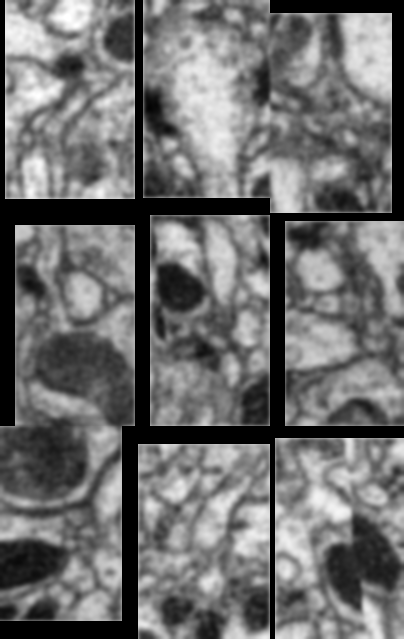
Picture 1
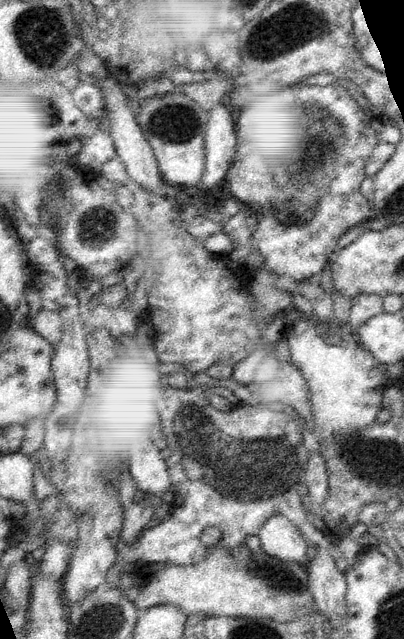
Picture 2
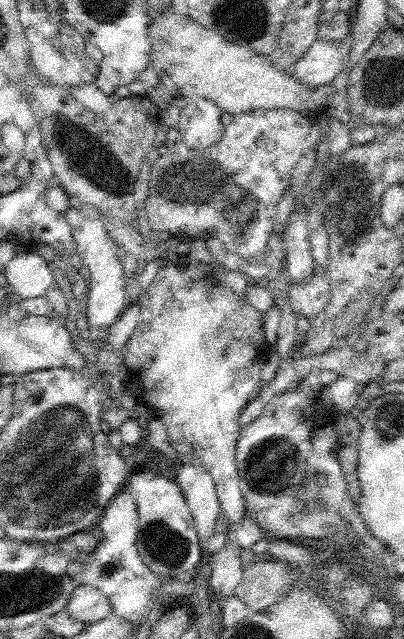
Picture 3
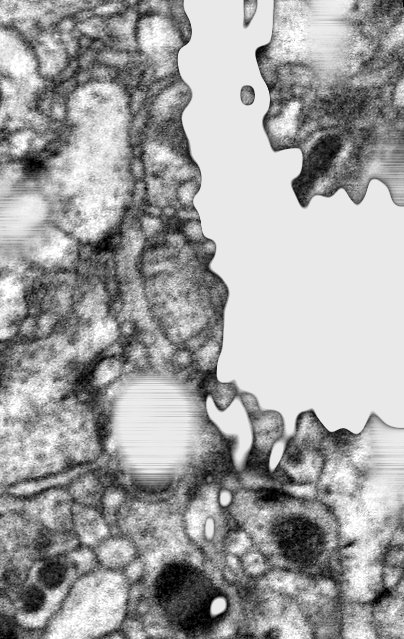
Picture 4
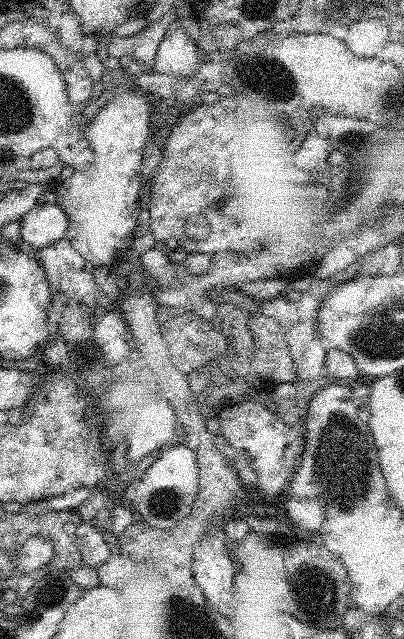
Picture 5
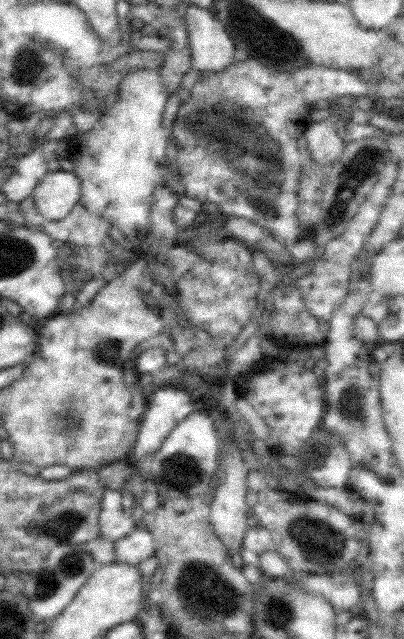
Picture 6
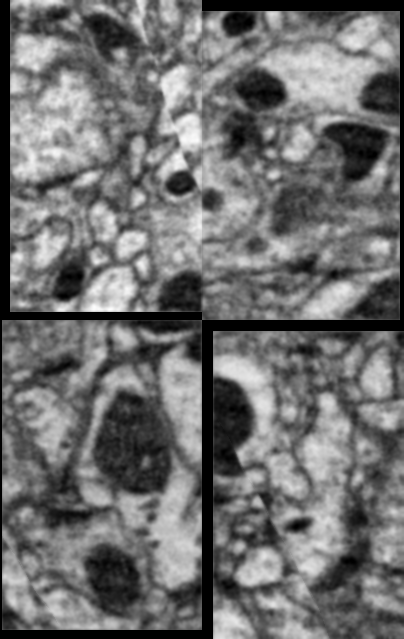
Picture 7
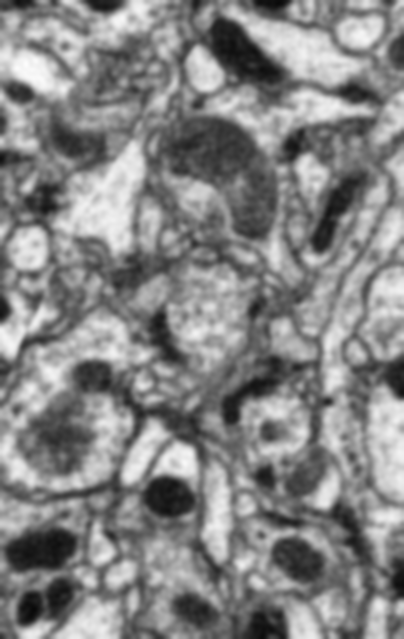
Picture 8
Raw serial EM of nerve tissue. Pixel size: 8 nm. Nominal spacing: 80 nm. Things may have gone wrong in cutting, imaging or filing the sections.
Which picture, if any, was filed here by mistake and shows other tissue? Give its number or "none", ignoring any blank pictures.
none

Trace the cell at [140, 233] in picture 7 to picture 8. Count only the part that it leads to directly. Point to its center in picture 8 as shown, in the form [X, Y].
[124, 574]

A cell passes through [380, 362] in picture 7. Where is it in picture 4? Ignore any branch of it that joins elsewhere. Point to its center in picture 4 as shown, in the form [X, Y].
[162, 45]

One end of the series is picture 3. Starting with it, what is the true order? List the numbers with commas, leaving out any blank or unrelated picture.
3, 1, 2, 8, 6, 4, 5, 7

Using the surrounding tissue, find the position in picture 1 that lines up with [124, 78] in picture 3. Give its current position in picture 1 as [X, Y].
[403, 466]

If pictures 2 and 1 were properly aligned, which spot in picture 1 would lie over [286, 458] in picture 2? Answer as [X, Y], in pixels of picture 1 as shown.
[48, 367]

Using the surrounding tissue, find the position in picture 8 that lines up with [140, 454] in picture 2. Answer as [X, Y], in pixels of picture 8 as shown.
[313, 201]

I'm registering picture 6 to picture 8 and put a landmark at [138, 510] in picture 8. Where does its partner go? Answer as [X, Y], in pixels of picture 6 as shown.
[151, 486]

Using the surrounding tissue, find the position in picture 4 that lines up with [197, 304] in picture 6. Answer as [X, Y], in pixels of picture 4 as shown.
[160, 309]

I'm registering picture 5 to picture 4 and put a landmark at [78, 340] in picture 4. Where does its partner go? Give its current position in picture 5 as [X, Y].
[94, 361]

